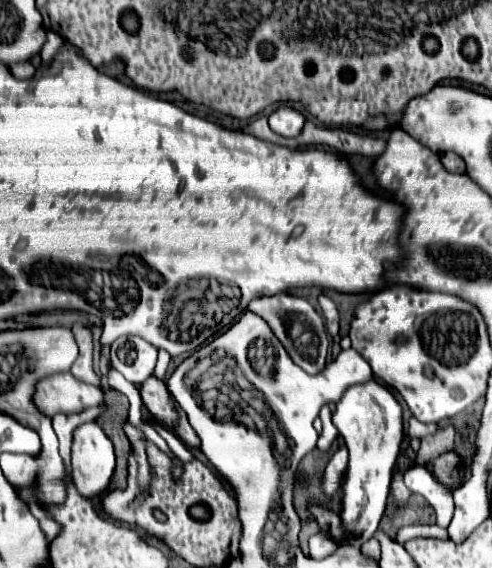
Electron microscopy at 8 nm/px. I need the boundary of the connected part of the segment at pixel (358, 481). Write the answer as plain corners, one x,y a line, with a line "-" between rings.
371,379
345,391
335,407
333,425
339,429
345,445
349,447
341,519
349,533
359,535
361,539
369,539
387,507
391,473
403,441
403,409
383,383

